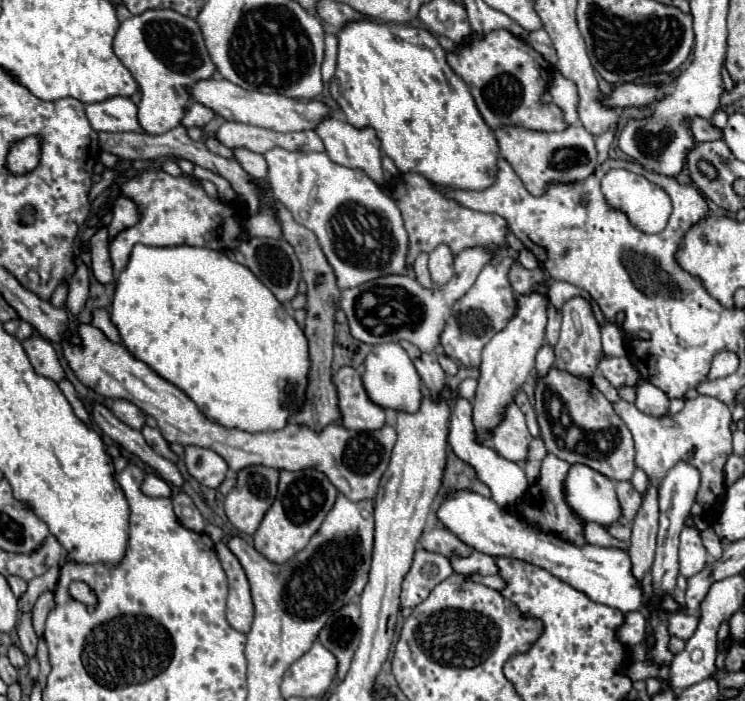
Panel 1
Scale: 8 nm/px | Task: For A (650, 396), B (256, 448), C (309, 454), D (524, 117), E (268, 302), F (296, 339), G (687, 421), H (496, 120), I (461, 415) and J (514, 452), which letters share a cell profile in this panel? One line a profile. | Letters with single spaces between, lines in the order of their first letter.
A
B C
D H
E F
G
I
J

